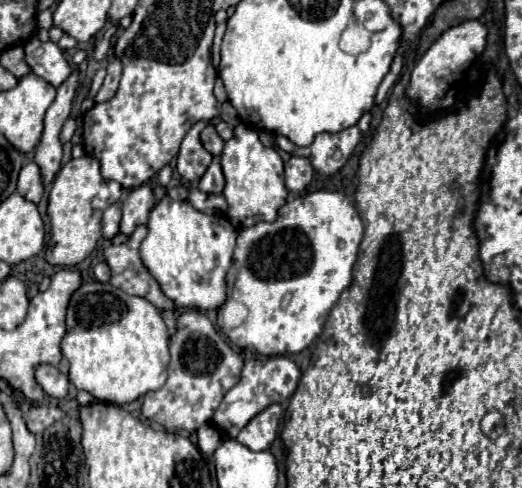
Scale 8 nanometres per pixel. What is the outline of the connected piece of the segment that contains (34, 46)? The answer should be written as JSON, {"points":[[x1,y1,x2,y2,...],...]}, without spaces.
{"points":[[30,39,24,45,24,51,26,51,26,61,28,61,32,73,46,79,52,87,60,87,72,75,72,67,64,59,64,55,56,43,52,43,52,41,42,43,38,39]]}

